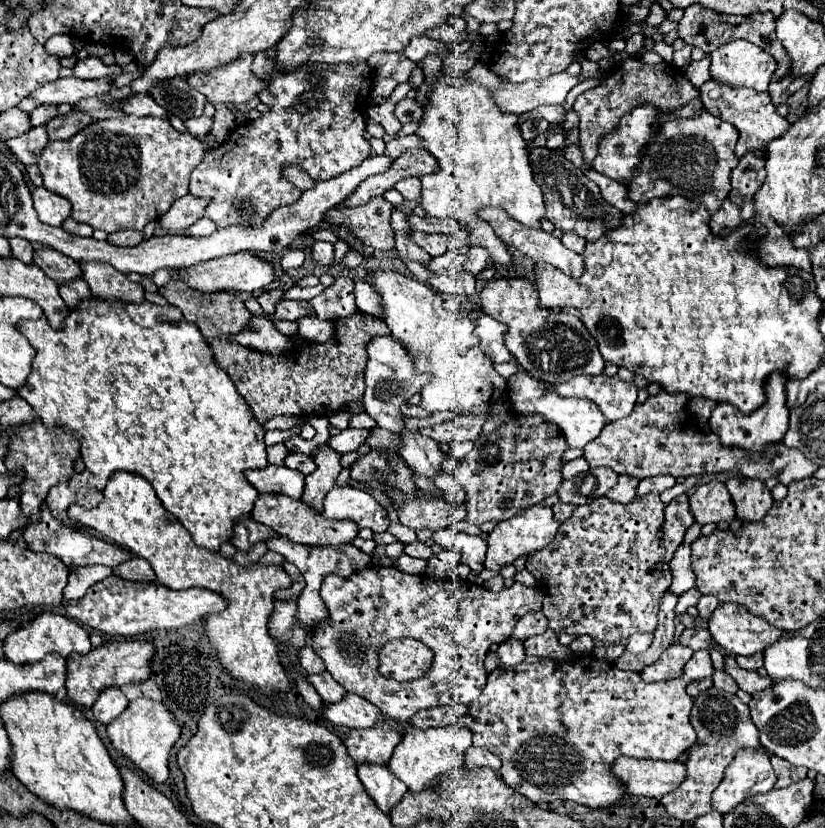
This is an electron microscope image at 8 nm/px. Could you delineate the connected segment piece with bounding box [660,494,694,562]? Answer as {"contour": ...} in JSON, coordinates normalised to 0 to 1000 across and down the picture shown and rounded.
{"contour":[[[824,597],[817,601],[807,616],[805,616],[805,630],[802,630],[802,655],[805,662],[805,676],[815,676],[817,667],[827,657],[829,643],[841,633],[841,626],[834,616],[834,597]]]}

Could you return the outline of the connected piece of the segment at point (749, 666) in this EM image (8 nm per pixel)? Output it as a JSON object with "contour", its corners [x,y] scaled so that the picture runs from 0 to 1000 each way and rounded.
{"contour":[[[919,787],[919,790],[912,790],[912,792],[892,792],[892,800],[897,807],[902,809],[921,809],[926,804],[926,790]]]}

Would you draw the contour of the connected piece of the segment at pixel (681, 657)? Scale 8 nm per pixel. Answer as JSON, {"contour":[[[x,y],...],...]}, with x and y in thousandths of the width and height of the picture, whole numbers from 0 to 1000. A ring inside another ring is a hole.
{"contour":[[[815,778],[810,785],[802,787],[802,792],[798,795],[798,800],[783,804],[776,816],[781,824],[802,824],[810,819],[817,819],[827,812],[827,804],[836,797],[841,787],[832,780],[824,778]]]}

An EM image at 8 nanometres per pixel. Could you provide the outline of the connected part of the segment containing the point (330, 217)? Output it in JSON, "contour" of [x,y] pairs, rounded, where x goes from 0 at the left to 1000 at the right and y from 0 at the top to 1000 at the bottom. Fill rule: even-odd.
{"contour":[[[463,237],[451,239],[441,249],[400,254],[393,266],[402,273],[422,273],[424,280],[441,295],[456,302],[478,300],[478,283],[473,275],[475,246]]]}

